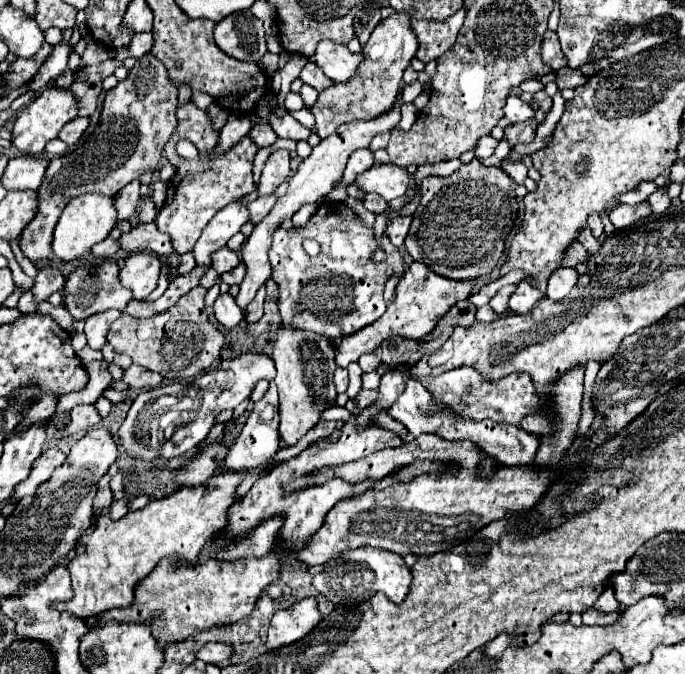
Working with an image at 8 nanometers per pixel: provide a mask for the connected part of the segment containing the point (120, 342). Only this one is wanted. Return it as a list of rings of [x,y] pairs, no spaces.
[[[194,287],[178,299],[174,307],[158,313],[150,319],[134,319],[122,315],[108,331],[108,343],[116,353],[126,353],[136,365],[160,373],[166,379],[188,379],[204,373],[214,361],[220,359],[224,347],[224,335],[214,329],[204,309],[204,287]]]

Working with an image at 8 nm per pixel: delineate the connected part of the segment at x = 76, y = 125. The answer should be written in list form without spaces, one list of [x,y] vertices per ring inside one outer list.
[[[76,117],[74,121],[70,121],[70,123],[66,123],[66,125],[62,127],[58,139],[62,139],[66,145],[74,145],[74,143],[78,143],[80,137],[82,137],[82,133],[86,131],[88,123],[90,123],[88,117]]]

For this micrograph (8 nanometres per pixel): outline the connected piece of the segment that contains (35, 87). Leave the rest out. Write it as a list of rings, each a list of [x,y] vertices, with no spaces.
[[[72,28],[62,31],[64,41],[54,47],[54,51],[50,53],[50,57],[42,63],[42,67],[40,67],[40,71],[36,73],[36,77],[30,81],[30,89],[32,89],[32,91],[44,91],[56,77],[60,77],[60,75],[68,69],[68,67],[66,67],[66,63],[68,63],[68,53],[70,53],[68,41],[70,41],[72,34]]]

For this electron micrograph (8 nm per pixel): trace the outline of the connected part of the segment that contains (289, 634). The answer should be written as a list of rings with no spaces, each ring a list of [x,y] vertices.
[[[314,597],[302,599],[294,603],[292,607],[278,611],[272,617],[266,649],[274,651],[274,649],[296,643],[304,635],[308,635],[318,623],[320,623],[320,611],[318,611],[316,599]]]

